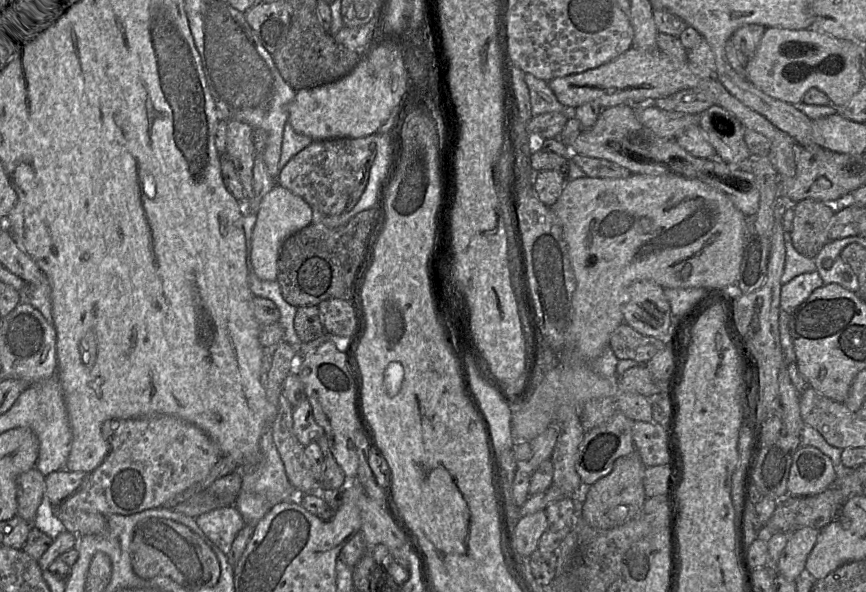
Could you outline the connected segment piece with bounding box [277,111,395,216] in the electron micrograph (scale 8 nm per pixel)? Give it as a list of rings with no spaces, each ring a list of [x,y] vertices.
[[[395,111],[375,134],[361,138],[335,138],[312,141],[294,155],[277,177],[277,183],[300,196],[312,209],[328,215],[350,211],[360,199],[369,179],[370,168],[377,151],[377,139],[388,134]]]

